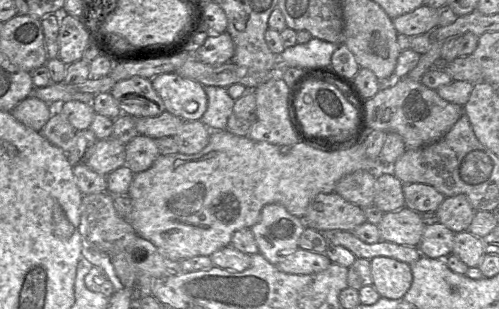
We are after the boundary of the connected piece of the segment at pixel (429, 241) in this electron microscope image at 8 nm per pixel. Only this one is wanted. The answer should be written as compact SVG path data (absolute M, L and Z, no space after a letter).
M441 223L426 225L418 249L421 255L446 261L453 250L455 233Z

